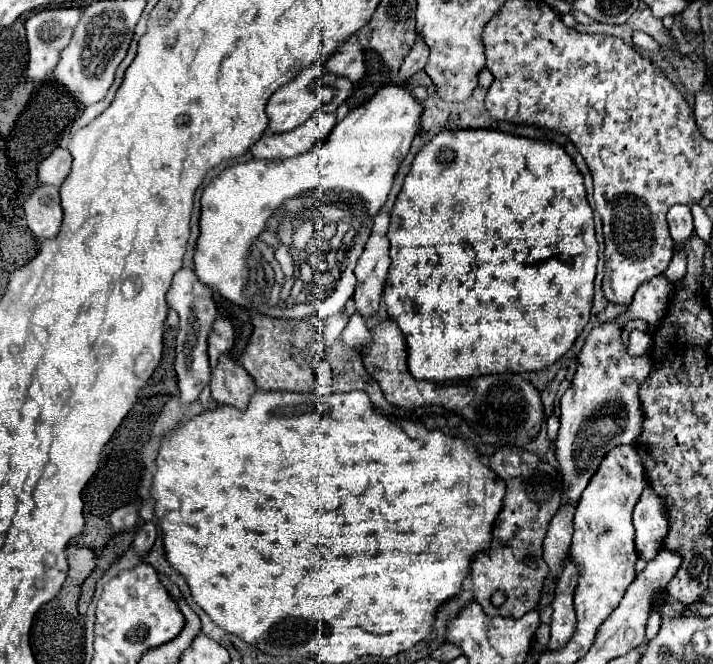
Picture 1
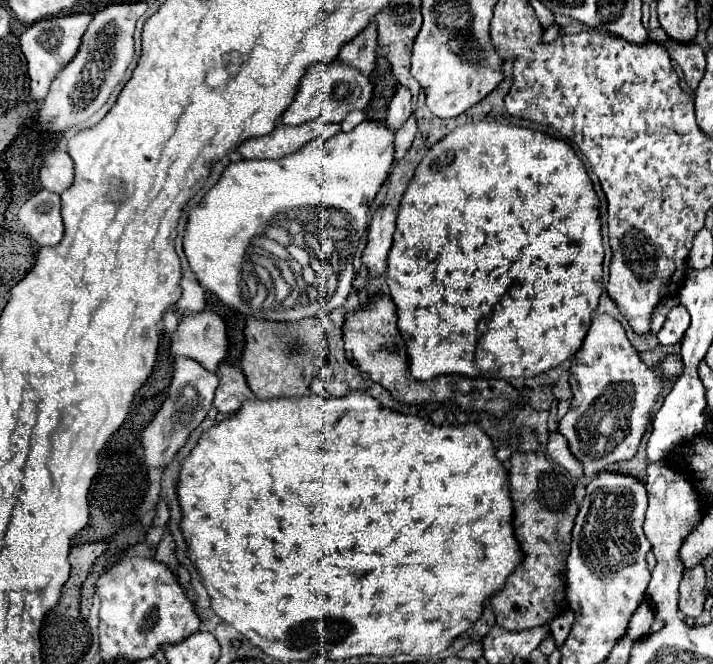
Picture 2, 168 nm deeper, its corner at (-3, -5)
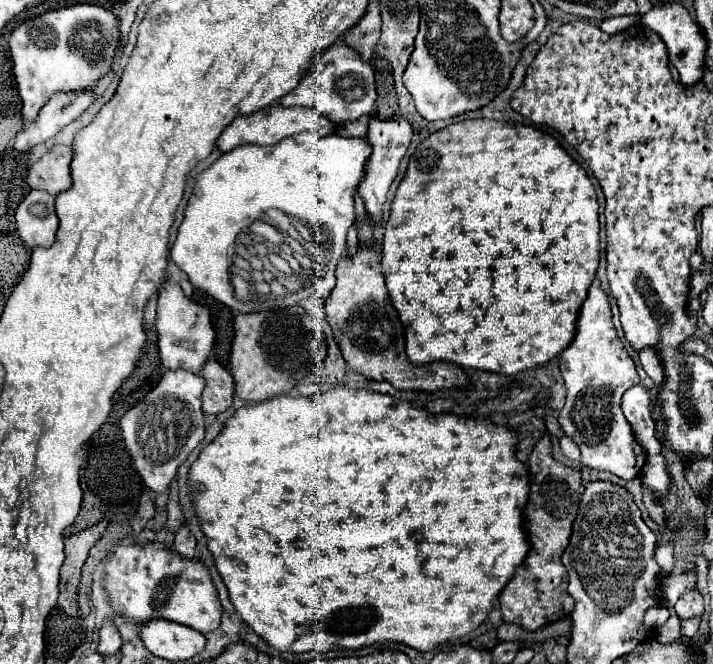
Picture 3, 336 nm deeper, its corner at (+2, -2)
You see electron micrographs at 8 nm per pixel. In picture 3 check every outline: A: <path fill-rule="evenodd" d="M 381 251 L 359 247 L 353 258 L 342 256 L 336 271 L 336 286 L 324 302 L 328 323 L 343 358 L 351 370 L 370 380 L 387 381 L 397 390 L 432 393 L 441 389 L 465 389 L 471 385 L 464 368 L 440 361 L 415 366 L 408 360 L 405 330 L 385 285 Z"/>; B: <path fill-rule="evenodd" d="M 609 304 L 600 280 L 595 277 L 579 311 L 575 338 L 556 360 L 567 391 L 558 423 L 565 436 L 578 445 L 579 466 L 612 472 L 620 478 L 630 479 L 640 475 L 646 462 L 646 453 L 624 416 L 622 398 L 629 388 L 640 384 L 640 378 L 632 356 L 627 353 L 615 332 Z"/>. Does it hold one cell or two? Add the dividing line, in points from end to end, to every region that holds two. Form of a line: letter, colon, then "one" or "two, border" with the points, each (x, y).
A: one
B: one

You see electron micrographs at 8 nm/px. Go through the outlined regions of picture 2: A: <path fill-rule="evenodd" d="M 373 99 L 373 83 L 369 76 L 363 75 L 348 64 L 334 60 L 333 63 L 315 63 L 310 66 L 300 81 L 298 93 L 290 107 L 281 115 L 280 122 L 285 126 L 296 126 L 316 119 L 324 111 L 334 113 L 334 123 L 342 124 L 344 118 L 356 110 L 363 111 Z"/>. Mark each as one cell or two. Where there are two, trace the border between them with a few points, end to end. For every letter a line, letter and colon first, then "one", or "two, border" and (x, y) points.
A: one

